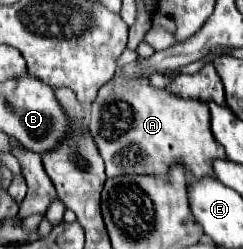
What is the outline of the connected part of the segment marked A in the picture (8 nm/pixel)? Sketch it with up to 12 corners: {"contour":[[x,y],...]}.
{"contour":[[143,75],[99,89],[89,133],[107,177],[227,159],[207,103]]}

